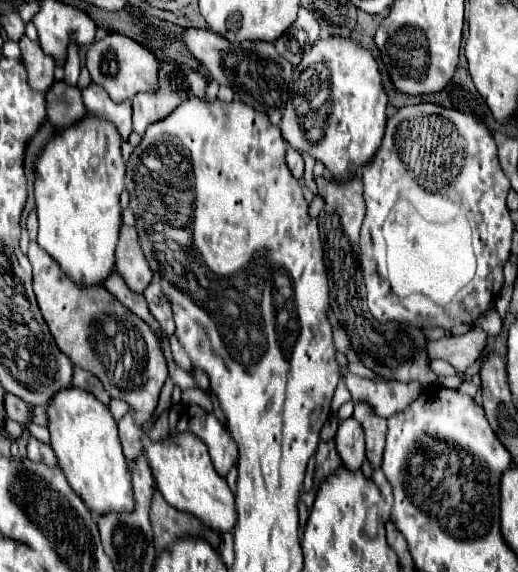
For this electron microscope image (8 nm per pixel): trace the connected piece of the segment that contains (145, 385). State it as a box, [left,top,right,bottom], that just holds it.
[26,211,168,427]

